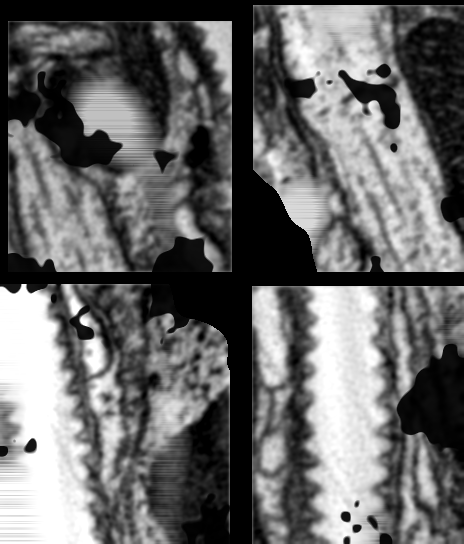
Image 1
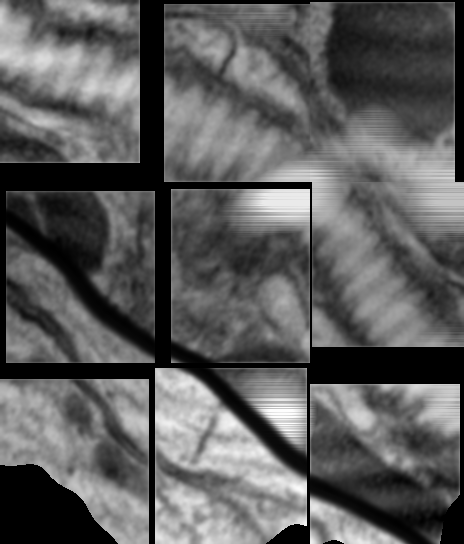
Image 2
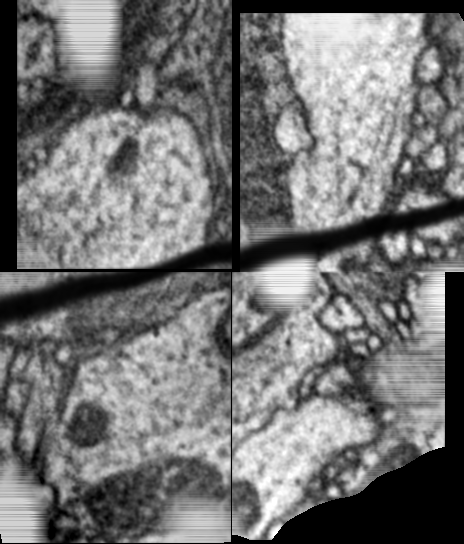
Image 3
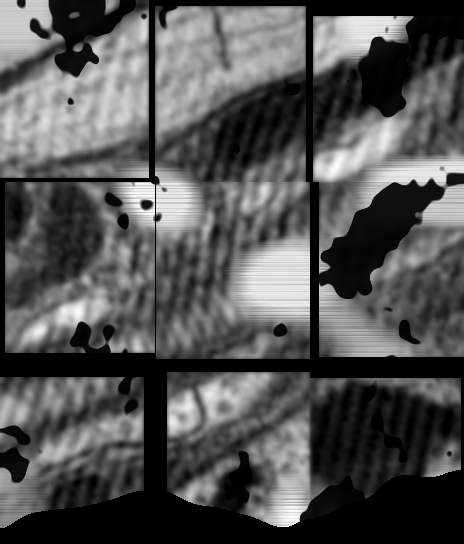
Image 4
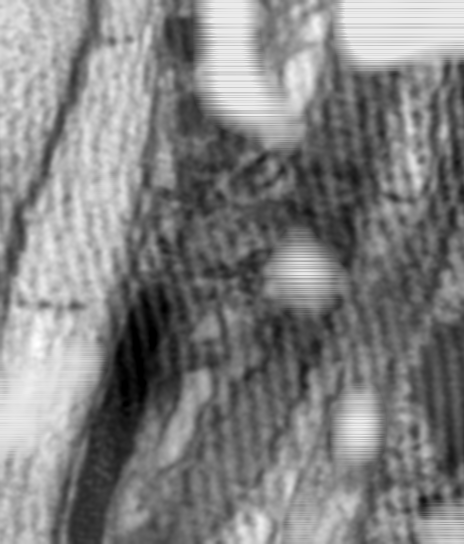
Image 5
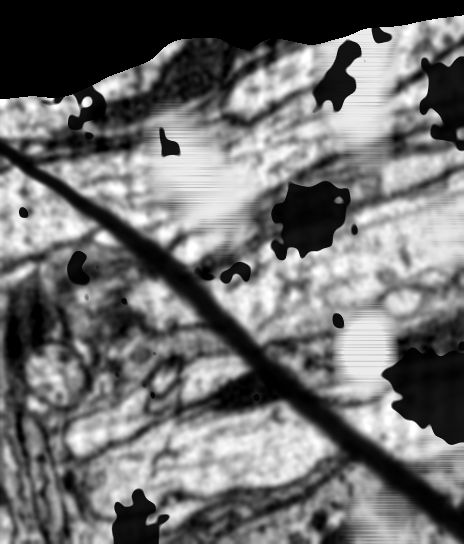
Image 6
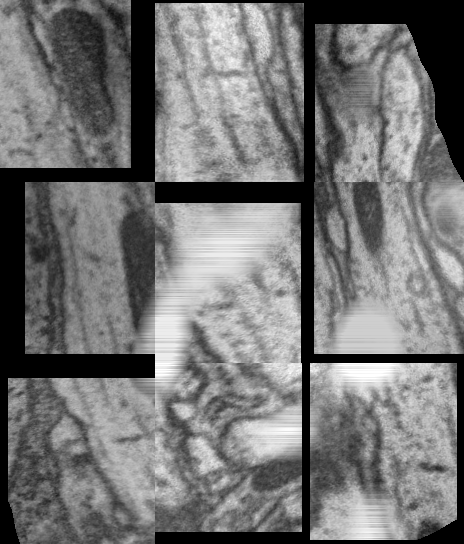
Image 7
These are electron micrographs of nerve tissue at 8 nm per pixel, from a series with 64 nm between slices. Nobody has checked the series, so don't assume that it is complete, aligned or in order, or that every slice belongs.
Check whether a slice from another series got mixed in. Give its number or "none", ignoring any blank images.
3

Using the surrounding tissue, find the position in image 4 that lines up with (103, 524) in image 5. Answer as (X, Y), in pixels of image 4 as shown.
(436, 62)

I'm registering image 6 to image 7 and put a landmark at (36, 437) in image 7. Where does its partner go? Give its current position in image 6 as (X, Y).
(194, 540)

